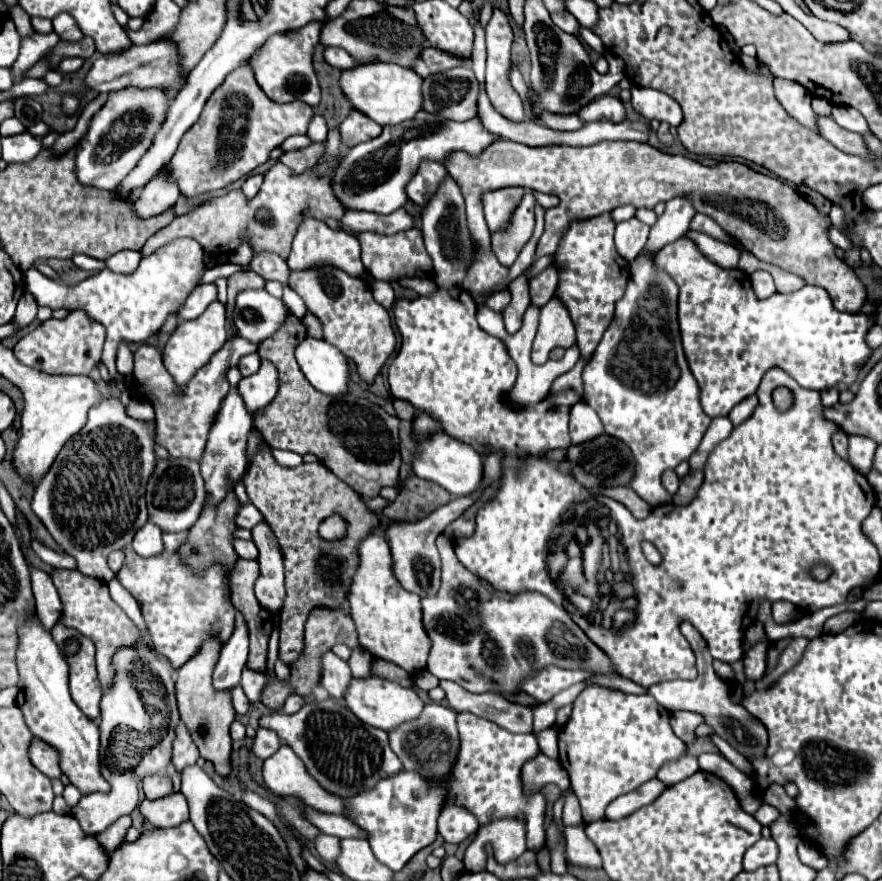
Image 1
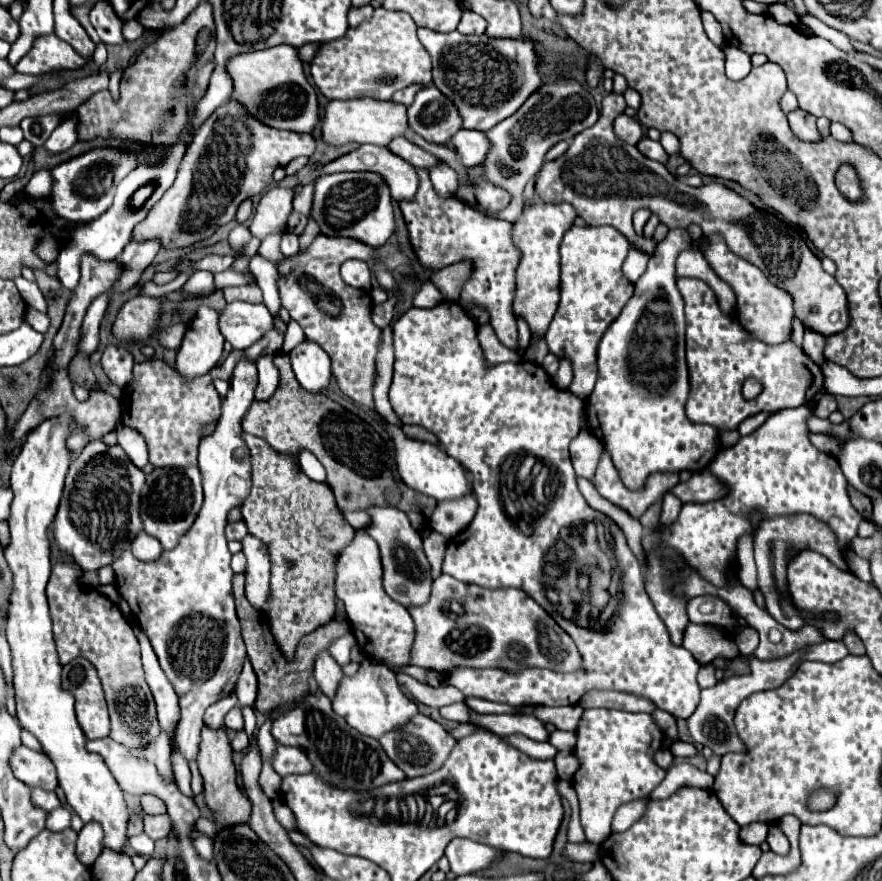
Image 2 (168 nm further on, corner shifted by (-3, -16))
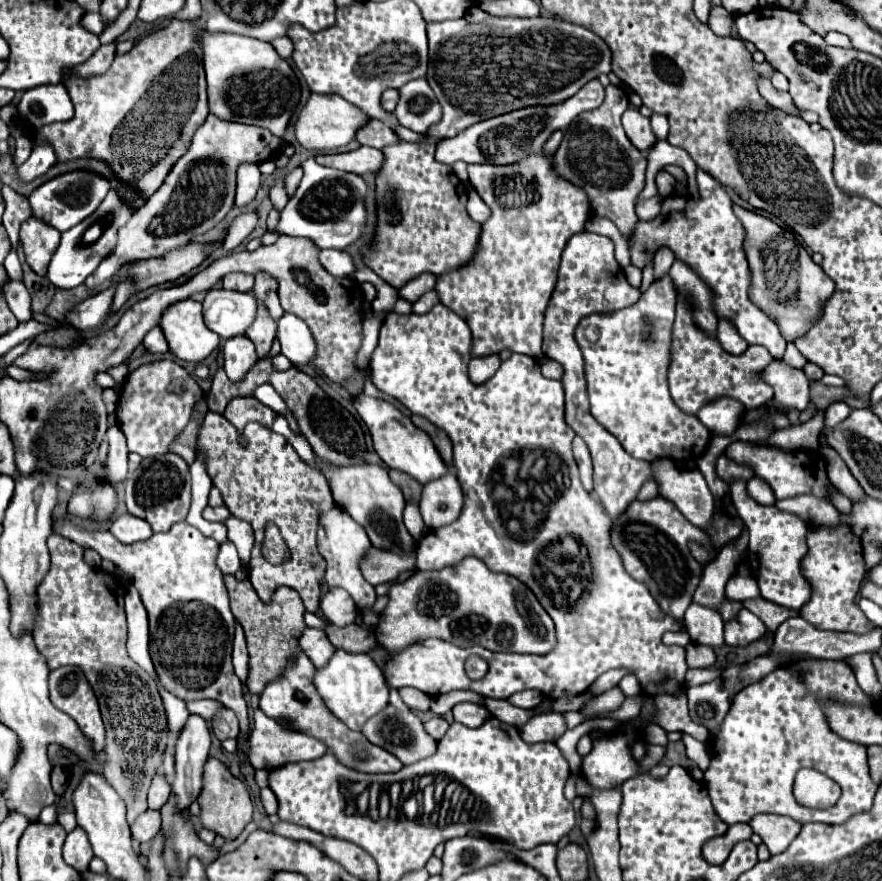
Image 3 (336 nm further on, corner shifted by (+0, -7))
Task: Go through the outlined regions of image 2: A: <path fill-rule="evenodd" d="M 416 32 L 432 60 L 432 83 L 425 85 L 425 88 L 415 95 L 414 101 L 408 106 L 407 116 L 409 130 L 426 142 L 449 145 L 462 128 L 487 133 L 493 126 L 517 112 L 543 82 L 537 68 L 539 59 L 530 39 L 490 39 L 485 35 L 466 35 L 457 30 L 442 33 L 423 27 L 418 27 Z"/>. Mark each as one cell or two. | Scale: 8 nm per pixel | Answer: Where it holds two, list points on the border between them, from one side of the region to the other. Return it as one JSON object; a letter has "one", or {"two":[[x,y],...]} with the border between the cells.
{"A":{"two":[[432,82],[456,106],[460,113],[462,127]]}}

